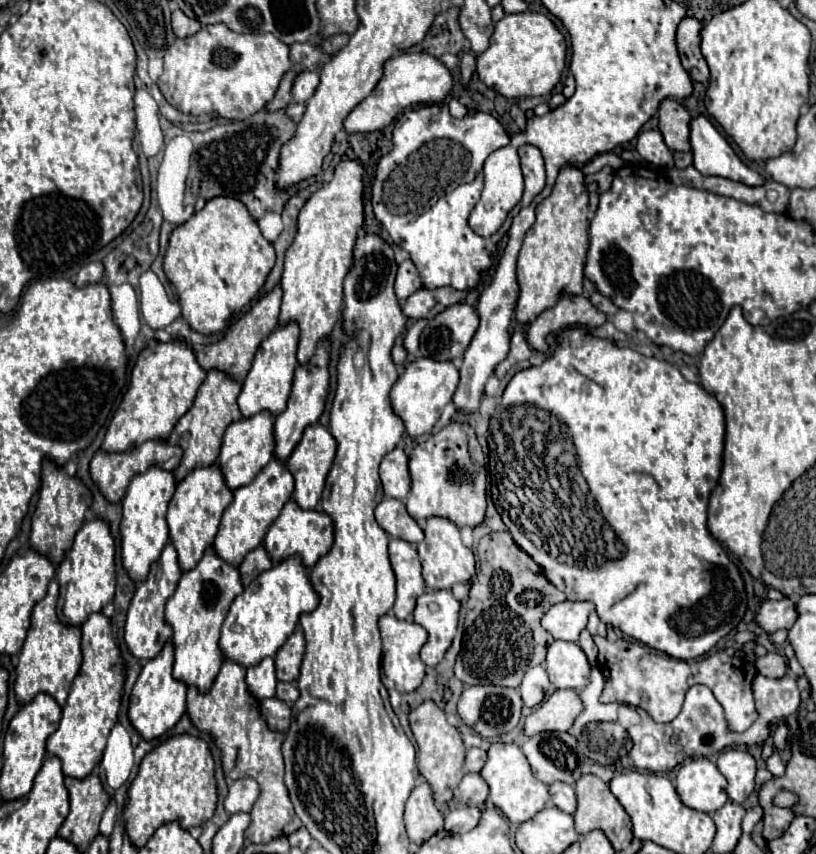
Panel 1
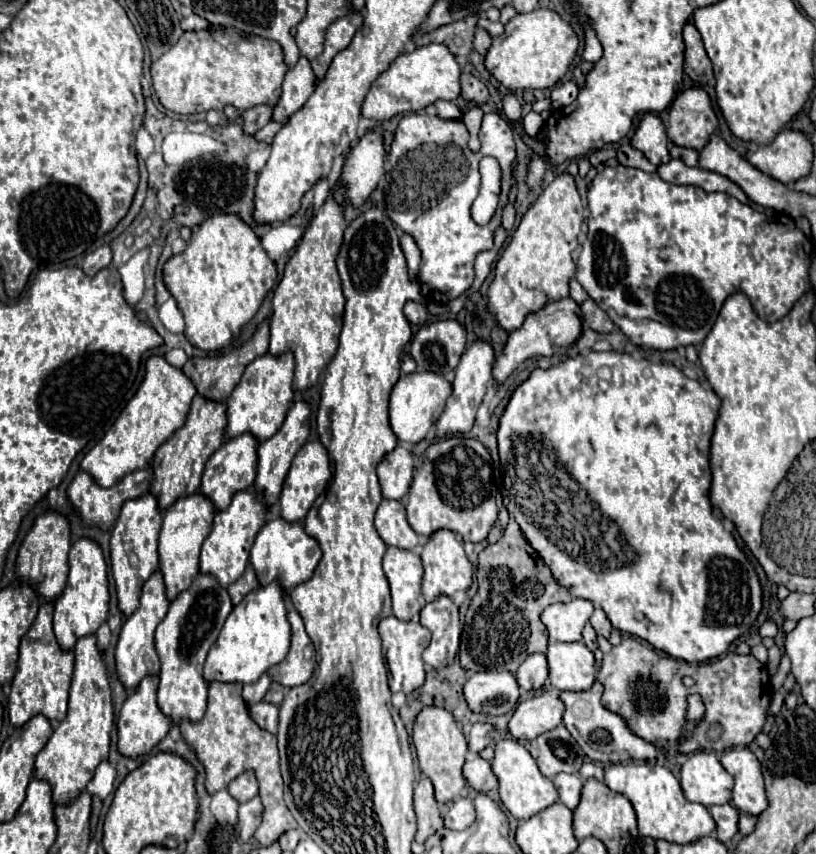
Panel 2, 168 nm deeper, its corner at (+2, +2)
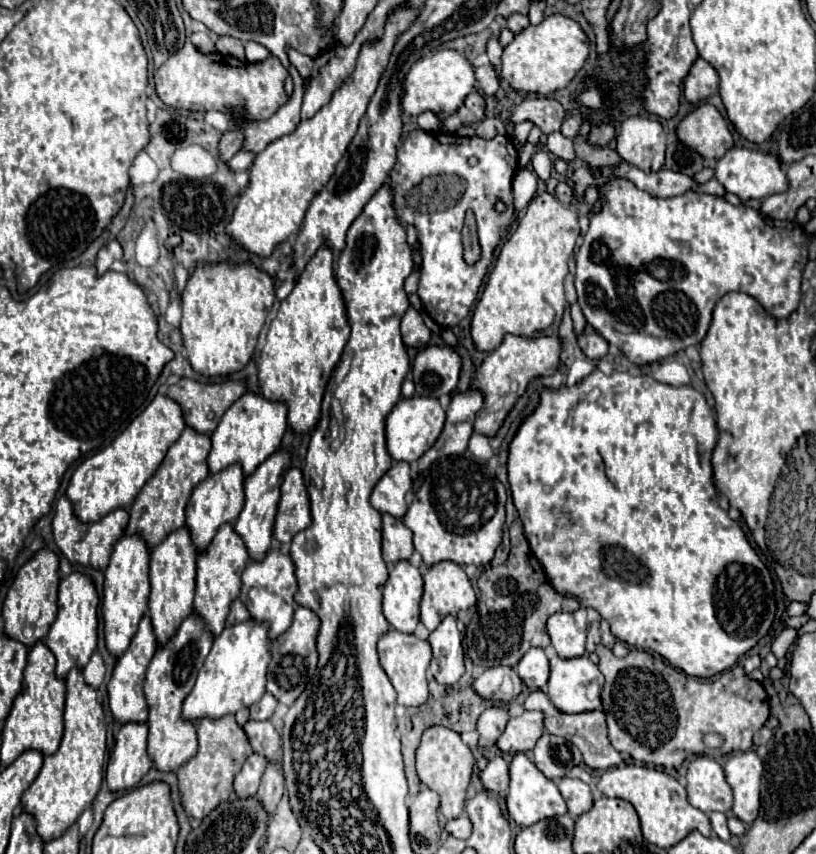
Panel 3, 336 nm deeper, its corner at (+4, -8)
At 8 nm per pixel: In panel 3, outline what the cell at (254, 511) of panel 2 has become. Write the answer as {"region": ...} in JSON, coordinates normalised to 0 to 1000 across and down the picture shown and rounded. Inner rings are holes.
{"region":[[[276,611],[268,623],[263,625],[261,635],[244,646],[241,653],[241,691],[239,691],[239,717],[254,726],[254,733],[259,740],[271,742],[276,733],[276,724],[281,717],[281,707],[293,698],[295,691],[295,670],[300,667],[305,658],[305,646],[295,628],[288,623],[288,616],[283,611]]]}

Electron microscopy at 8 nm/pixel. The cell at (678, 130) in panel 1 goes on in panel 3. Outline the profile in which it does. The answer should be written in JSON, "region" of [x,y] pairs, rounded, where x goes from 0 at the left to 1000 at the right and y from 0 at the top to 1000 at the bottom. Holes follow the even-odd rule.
{"region":[[[869,119],[852,124],[832,143],[830,162],[835,169],[859,180],[864,187],[884,185],[898,171],[898,159],[891,150],[891,143]]]}

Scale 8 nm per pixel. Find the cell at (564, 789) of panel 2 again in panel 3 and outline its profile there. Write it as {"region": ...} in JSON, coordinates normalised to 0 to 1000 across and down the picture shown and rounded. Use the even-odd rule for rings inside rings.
{"region":[[[690,911],[683,918],[688,932],[695,939],[695,948],[700,956],[712,956],[714,951],[719,951],[727,944],[727,934],[724,934],[724,923],[705,911]]]}

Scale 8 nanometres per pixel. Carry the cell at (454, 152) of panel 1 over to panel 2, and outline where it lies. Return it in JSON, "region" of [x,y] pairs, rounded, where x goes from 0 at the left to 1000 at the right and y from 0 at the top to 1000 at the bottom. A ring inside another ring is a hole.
{"region":[[[501,133],[489,143],[487,155],[477,178],[479,199],[472,218],[472,246],[516,290],[513,333],[518,349],[531,356],[548,356],[577,337],[582,328],[582,300],[604,290],[604,269],[614,262],[614,246],[629,211],[626,190],[634,183],[629,152],[616,136],[594,133],[587,152],[589,176],[585,180],[572,173],[575,155],[565,141],[540,141],[533,133]],[[592,183],[604,183],[612,190],[616,220],[607,253],[599,262],[587,265],[577,255],[577,239],[587,225],[587,187]]]}

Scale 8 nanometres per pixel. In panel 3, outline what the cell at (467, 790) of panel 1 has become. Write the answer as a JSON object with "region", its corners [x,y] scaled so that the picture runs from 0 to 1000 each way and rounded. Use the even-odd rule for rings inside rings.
{"region":[[[604,888],[599,890],[599,895],[587,904],[589,918],[597,927],[619,932],[621,930],[621,920],[624,920],[624,899],[621,899],[621,890],[619,888]]]}

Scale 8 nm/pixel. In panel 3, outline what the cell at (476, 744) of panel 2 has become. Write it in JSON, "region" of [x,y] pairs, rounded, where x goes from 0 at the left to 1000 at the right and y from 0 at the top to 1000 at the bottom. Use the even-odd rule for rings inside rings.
{"region":[[[604,827],[597,829],[585,845],[585,857],[587,857],[587,874],[599,878],[602,874],[607,874],[609,864],[614,862],[614,857],[619,855],[621,848],[621,829],[619,827]]]}

